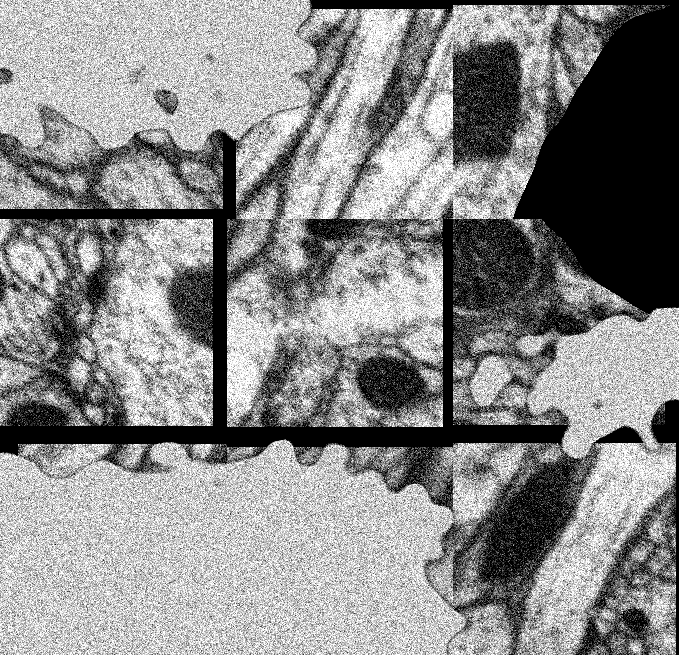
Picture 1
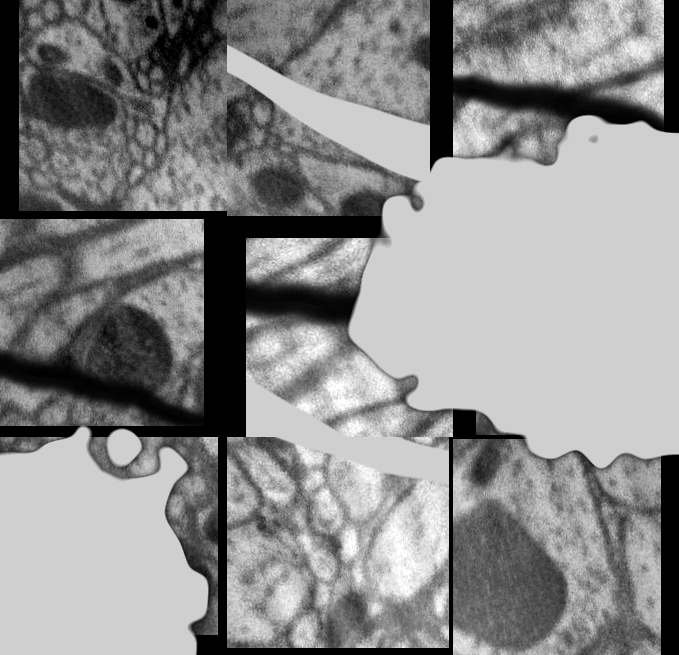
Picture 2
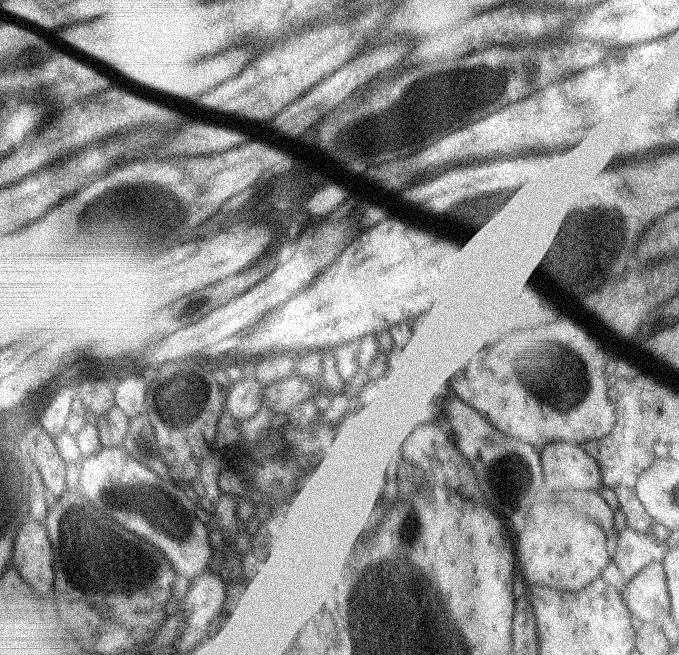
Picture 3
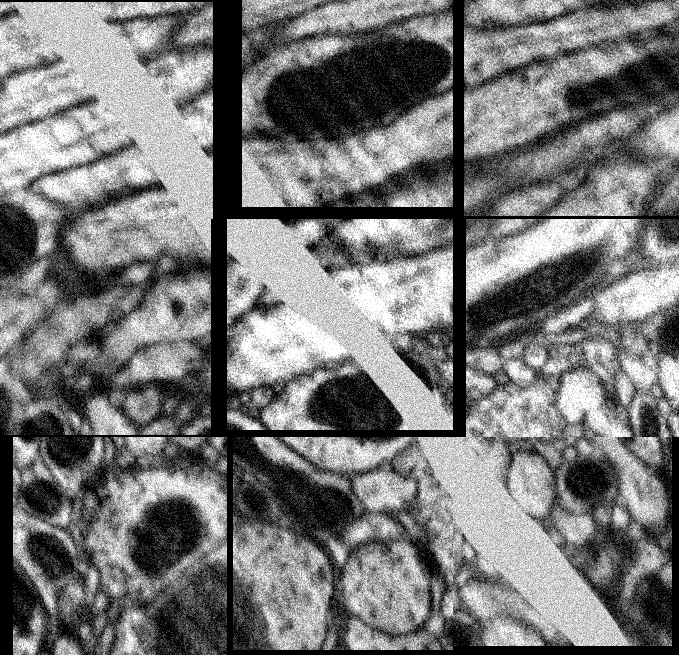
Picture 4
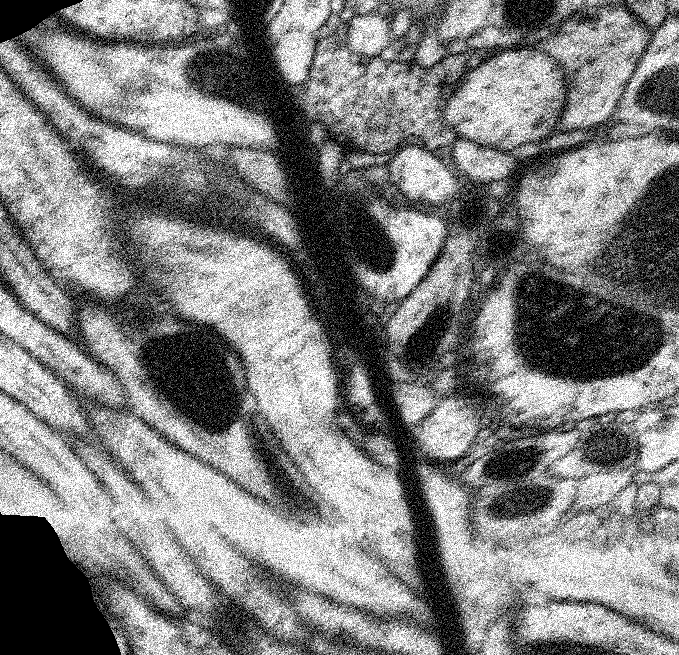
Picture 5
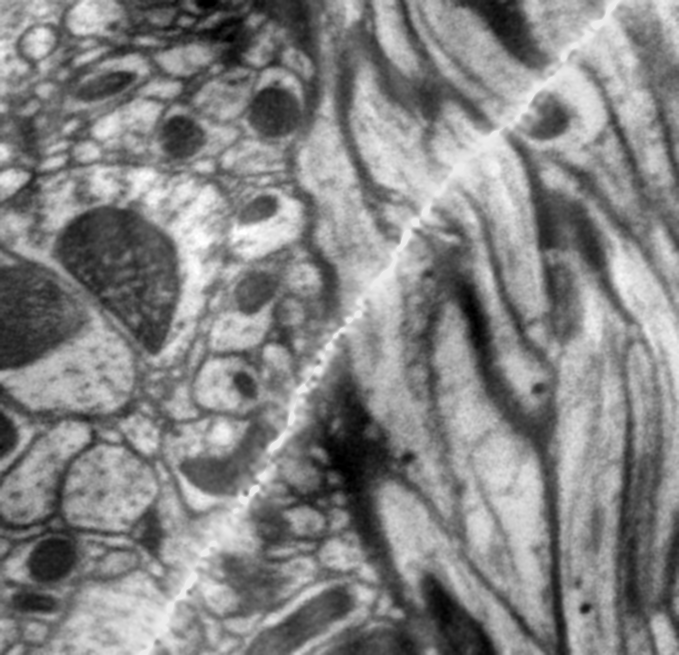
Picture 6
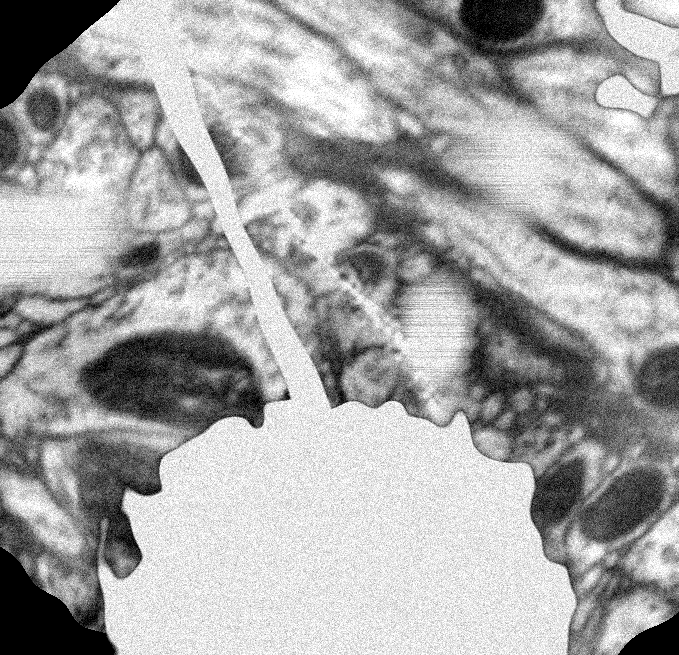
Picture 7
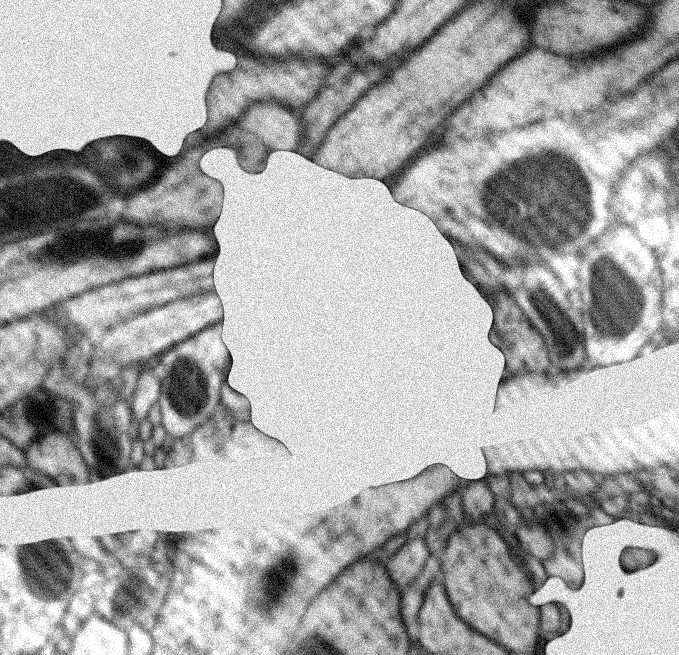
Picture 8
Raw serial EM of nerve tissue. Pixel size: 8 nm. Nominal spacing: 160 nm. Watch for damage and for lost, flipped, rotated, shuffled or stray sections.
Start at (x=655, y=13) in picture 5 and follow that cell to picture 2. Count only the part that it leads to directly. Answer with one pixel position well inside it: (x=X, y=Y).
(x=305, y=632)

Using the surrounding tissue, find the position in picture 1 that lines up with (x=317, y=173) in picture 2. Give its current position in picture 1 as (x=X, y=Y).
(x=405, y=356)

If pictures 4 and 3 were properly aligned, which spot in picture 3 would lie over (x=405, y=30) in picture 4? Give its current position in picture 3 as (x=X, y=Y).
(x=464, y=52)

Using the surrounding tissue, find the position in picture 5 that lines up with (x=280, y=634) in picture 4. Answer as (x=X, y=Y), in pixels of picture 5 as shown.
(x=629, y=183)

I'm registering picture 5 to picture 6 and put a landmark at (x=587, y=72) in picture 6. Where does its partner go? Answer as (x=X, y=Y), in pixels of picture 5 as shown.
(x=302, y=638)

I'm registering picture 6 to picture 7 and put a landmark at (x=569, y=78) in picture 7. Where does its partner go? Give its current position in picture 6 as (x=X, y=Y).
(x=555, y=205)

